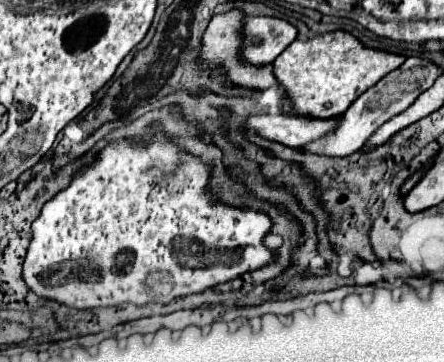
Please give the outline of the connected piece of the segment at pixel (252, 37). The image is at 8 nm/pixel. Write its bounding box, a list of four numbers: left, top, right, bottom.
[240,17,296,67]

